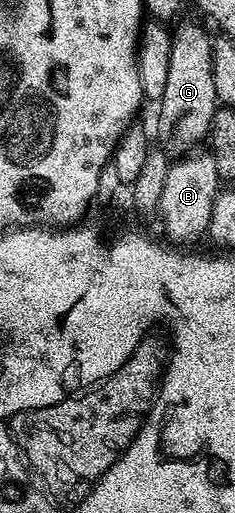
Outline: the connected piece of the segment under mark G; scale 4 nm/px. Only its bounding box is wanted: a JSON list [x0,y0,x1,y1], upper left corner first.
[156,19,219,156]

